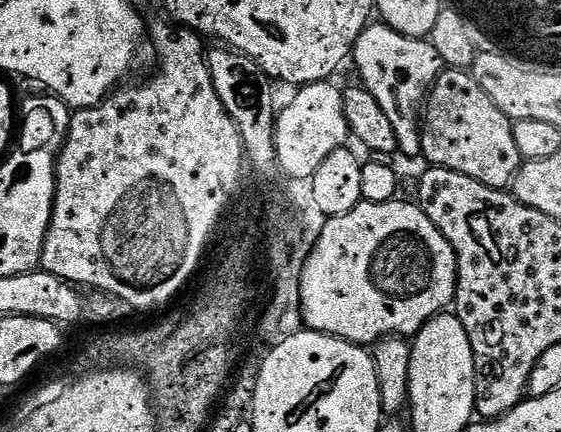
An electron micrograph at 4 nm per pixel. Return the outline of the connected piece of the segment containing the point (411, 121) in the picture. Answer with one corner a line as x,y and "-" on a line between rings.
385,25
367,26
360,33
352,52
352,64
358,70
361,86
365,87
372,97
388,113
392,129
396,129
398,151
401,154
421,156
422,124
420,116
428,92
444,70
444,64
436,49
426,39
413,39
396,33
396,29

